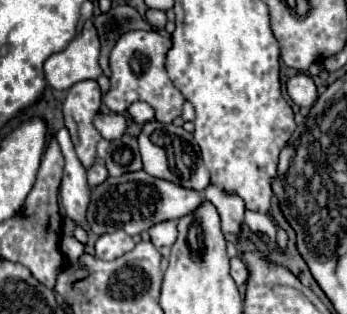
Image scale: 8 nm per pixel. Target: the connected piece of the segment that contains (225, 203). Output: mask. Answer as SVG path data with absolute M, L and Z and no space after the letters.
M208 185L204 189L206 199L218 209L222 231L238 235L240 223L244 221L244 201L238 195L226 195L218 185Z

